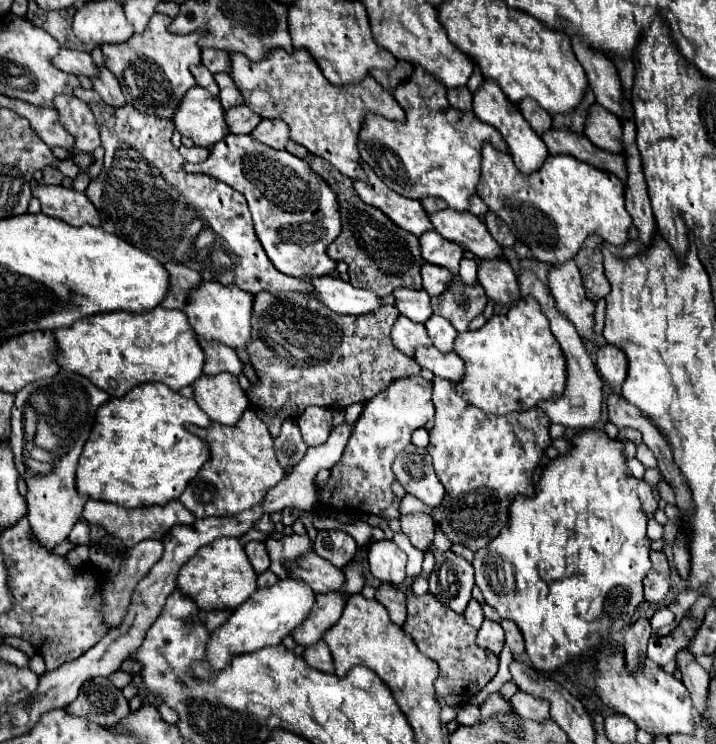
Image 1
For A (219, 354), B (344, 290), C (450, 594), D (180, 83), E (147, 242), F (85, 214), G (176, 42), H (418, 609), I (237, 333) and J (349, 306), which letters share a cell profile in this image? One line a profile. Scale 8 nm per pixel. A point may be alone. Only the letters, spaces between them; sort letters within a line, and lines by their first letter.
A
B J
C
D G
E
F
H
I

